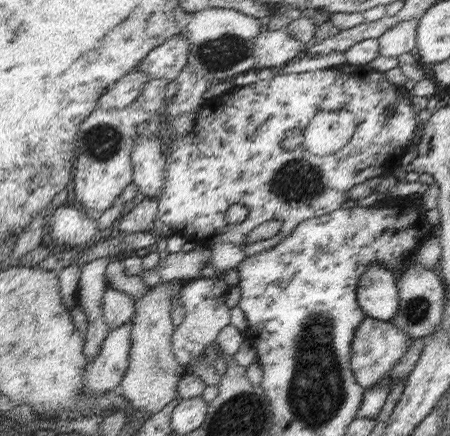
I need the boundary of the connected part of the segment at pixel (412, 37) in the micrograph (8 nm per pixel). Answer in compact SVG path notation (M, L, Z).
M412 18L392 27L381 39L381 55L399 59L402 55L416 51L418 46L419 19Z

